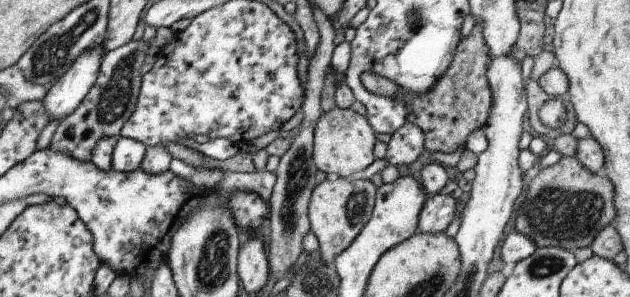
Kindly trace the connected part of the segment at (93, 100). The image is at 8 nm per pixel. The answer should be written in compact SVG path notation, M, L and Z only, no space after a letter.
M138 38L115 50L104 52L94 85L86 92L82 102L76 106L76 110L56 126L50 144L47 146L48 150L64 152L80 162L90 162L90 152L100 138L119 136L122 126L134 111L137 102L140 80L143 76L140 68L146 58L148 47L146 42Z

